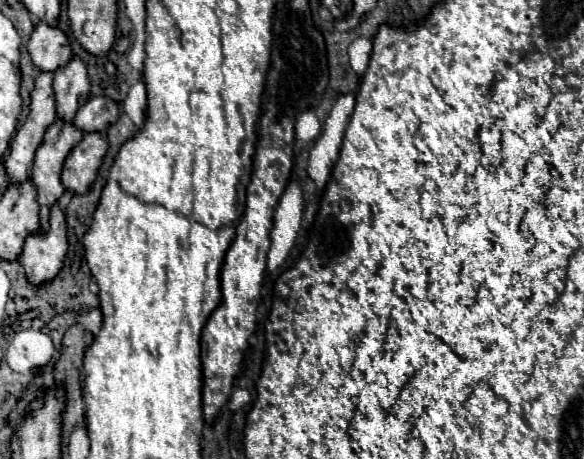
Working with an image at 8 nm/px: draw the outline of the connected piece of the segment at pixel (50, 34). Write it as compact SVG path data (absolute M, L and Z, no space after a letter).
M44 23L36 25L28 43L28 51L36 69L46 73L54 73L72 59L68 37L58 27L48 29Z

